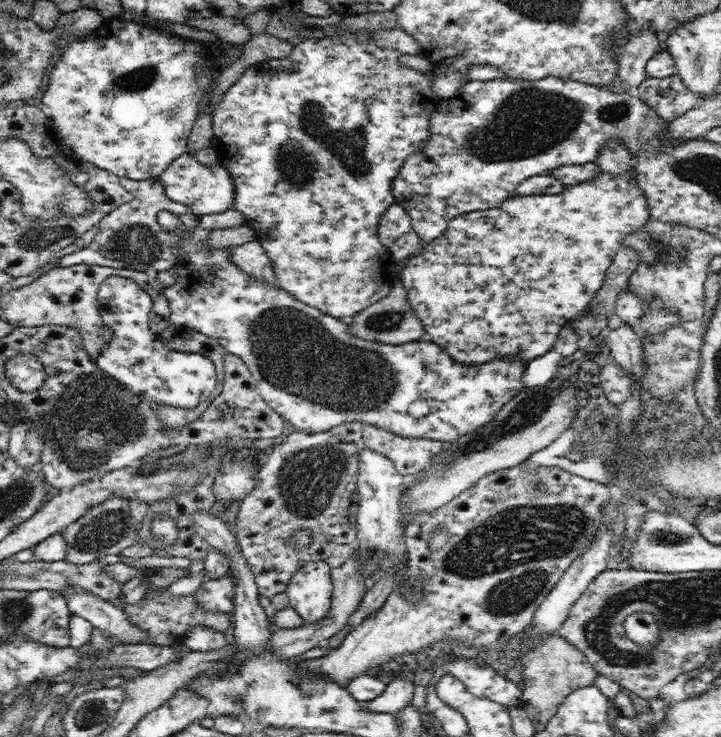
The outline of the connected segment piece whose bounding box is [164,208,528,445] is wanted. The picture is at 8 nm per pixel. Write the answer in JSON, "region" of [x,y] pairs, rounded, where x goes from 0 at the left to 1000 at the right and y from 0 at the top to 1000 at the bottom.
{"region":[[[325,282],[312,285],[311,288],[275,293],[272,309],[269,309],[269,315],[266,315],[266,323],[261,324],[255,320],[255,326],[250,328],[250,334],[245,336],[245,339],[248,339],[248,351],[243,361],[245,374],[244,383],[240,387],[227,389],[227,396],[237,421],[236,437],[268,445],[269,449],[279,450],[283,456],[300,461],[305,469],[311,469],[313,478],[331,483],[345,499],[348,510],[358,518],[355,526],[363,541],[366,541],[369,548],[377,552],[391,567],[395,567],[398,573],[408,577],[411,582],[423,586],[447,586],[458,583],[474,574],[497,571],[503,575],[516,574],[521,577],[521,579],[535,582],[542,588],[560,593],[591,593],[594,596],[616,598],[620,604],[621,601],[635,597],[639,592],[670,579],[671,575],[680,574],[687,566],[688,559],[691,559],[713,536],[717,536],[727,528],[724,516],[728,510],[727,505],[730,505],[728,499],[731,498],[732,490],[725,491],[725,488],[717,486],[717,483],[716,486],[710,486],[709,483],[707,486],[688,486],[688,488],[682,488],[682,491],[655,497],[653,494],[641,494],[630,488],[626,483],[621,483],[621,479],[609,467],[601,465],[599,463],[588,464],[580,461],[563,467],[546,468],[527,467],[526,464],[494,459],[481,450],[484,444],[483,434],[473,434],[467,433],[465,429],[449,426],[440,418],[433,418],[433,415],[408,406],[399,395],[395,395],[384,385],[372,387],[372,384],[366,384],[366,380],[355,379],[355,376],[350,376],[350,373],[344,373],[344,370],[334,368],[333,364],[327,362],[327,357],[322,354],[319,335],[297,339],[288,335],[288,324],[295,313],[325,309],[340,301],[338,292]]]}

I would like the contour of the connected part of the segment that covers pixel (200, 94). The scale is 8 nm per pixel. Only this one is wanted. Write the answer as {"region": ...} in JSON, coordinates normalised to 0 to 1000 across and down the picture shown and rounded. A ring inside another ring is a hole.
{"region":[[[155,22],[143,27],[143,31],[122,46],[107,50],[100,60],[92,62],[86,77],[71,92],[68,114],[61,125],[58,141],[54,147],[61,156],[71,163],[71,167],[80,183],[80,187],[90,198],[94,198],[101,209],[115,216],[119,221],[130,223],[144,232],[155,233],[161,240],[173,240],[183,244],[202,244],[205,242],[222,242],[225,233],[233,228],[244,214],[259,206],[261,187],[266,179],[269,166],[277,157],[275,144],[277,137],[291,125],[297,117],[297,102],[291,99],[291,90],[284,87],[283,65],[268,53],[247,50],[247,47],[216,43],[212,38],[197,35],[190,30],[172,30],[168,23]]]}

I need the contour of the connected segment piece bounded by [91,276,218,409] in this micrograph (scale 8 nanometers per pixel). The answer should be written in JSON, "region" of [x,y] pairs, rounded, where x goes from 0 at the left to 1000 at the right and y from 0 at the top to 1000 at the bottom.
{"region":[[[150,374],[136,392],[135,403],[141,436],[155,446],[155,461],[136,483],[130,483],[126,488],[130,488],[146,507],[172,521],[172,525],[178,525],[191,539],[200,539],[205,547],[211,544],[216,550],[230,547],[240,552],[262,555],[288,540],[302,516],[297,493],[282,480],[261,476],[239,478],[232,472],[232,467],[225,464],[223,455],[209,449],[207,426],[212,419],[212,410],[202,392],[194,389],[186,380],[169,374]]]}

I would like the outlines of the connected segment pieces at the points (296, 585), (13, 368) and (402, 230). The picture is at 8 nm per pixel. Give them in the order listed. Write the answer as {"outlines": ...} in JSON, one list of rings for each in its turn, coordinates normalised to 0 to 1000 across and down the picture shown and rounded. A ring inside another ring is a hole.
{"outlines":[[[[448,760],[430,761],[416,769],[397,801],[404,824],[424,847],[438,847],[455,836],[460,803],[459,771]]],[[[25,480],[8,494],[10,513],[28,531],[49,531],[64,516],[60,494],[44,480]]],[[[552,275],[538,280],[527,296],[526,323],[533,335],[544,336],[544,331],[566,315],[573,312],[570,296],[560,281]]]]}

